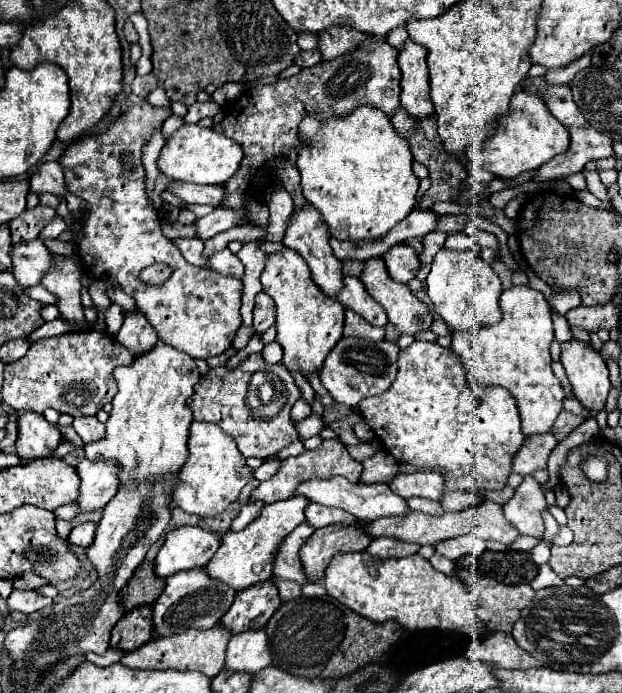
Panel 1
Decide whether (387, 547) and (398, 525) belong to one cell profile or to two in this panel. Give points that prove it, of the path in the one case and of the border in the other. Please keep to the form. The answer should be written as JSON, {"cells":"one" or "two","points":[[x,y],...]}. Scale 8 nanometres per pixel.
{"cells":"two","points":[[374,539],[380,537],[391,537],[396,538],[397,540],[402,540],[403,542],[420,544],[421,546]]}

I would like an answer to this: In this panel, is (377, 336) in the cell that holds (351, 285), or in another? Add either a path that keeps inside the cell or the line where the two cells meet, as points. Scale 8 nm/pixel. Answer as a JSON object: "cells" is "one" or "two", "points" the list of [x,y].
{"cells":"two","points":[[346,309],[352,309],[352,311],[357,312],[357,314],[363,316],[363,318],[367,320],[367,322],[373,324],[373,326],[385,327]]}

